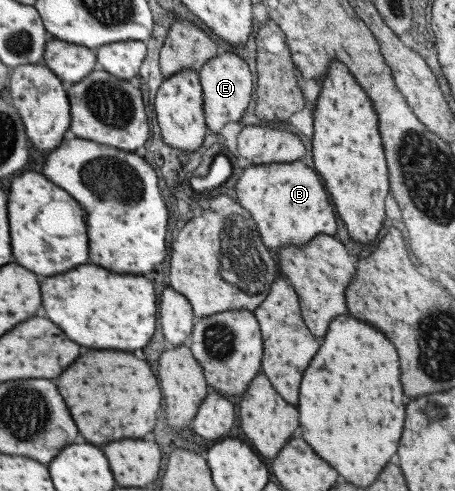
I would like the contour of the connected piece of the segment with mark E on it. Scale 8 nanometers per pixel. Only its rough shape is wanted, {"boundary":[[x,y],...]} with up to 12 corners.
{"boundary":[[223,52],[198,71],[207,132],[239,121],[249,66]]}

